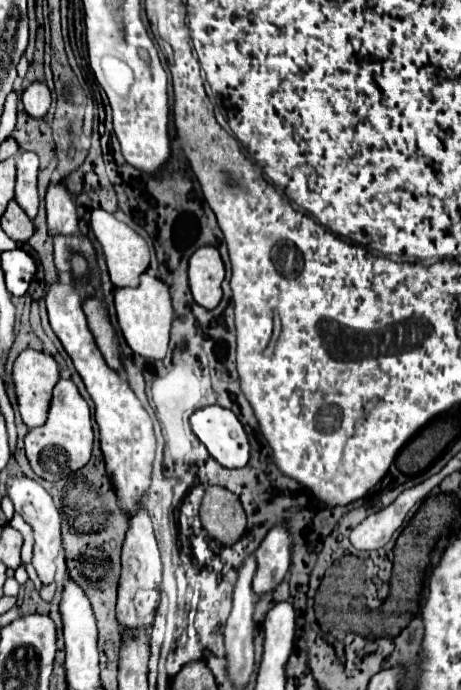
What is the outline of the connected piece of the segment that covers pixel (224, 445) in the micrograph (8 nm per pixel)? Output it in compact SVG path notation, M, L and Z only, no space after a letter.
M206 406L190 418L194 434L224 468L242 468L250 458L250 444L244 426L232 410Z

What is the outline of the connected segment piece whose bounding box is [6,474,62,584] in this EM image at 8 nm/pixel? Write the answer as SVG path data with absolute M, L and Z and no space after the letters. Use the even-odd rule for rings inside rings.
M14 474L8 476L6 482L6 490L8 490L8 498L14 502L16 512L32 526L34 532L34 554L32 554L32 566L38 572L38 578L48 584L54 580L54 572L56 572L56 558L60 552L60 514L54 506L52 496L32 478L24 476L24 474Z

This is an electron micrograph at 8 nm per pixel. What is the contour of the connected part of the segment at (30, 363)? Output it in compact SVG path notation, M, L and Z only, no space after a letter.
M24 350L20 352L20 356L14 362L12 368L12 380L14 380L14 390L16 390L16 400L18 400L18 410L20 416L24 420L24 424L28 428L36 428L42 426L46 422L46 414L48 414L48 404L52 398L52 388L58 382L58 364L56 360L46 354L46 352L38 352L38 350Z

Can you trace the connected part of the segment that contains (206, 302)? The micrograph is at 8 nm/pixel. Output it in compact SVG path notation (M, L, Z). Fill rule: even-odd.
M202 246L190 258L190 290L194 300L206 308L214 310L222 300L224 282L224 262L216 246Z

